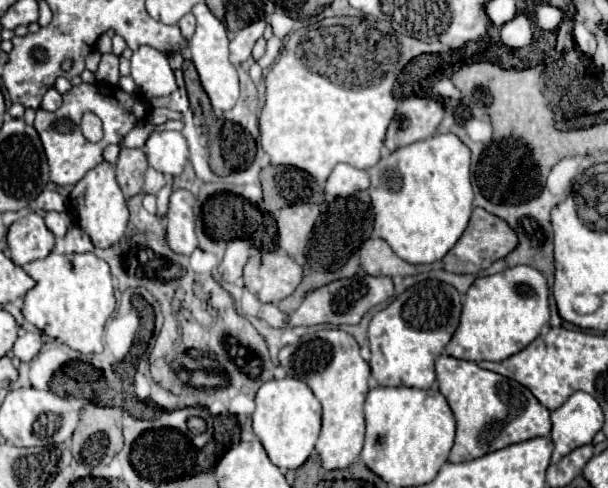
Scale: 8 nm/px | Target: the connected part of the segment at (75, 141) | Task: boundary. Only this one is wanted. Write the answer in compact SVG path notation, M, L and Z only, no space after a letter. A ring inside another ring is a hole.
M100 84L74 86L70 92L64 94L62 106L54 112L46 112L40 108L36 112L34 128L38 130L46 152L46 160L50 166L50 180L58 186L74 186L78 180L82 180L92 168L96 168L102 162L102 150L108 144L120 144L132 128L136 128L148 118L148 114L150 108L140 96ZM88 110L98 114L104 124L104 138L96 144L88 142L80 130L80 118Z

